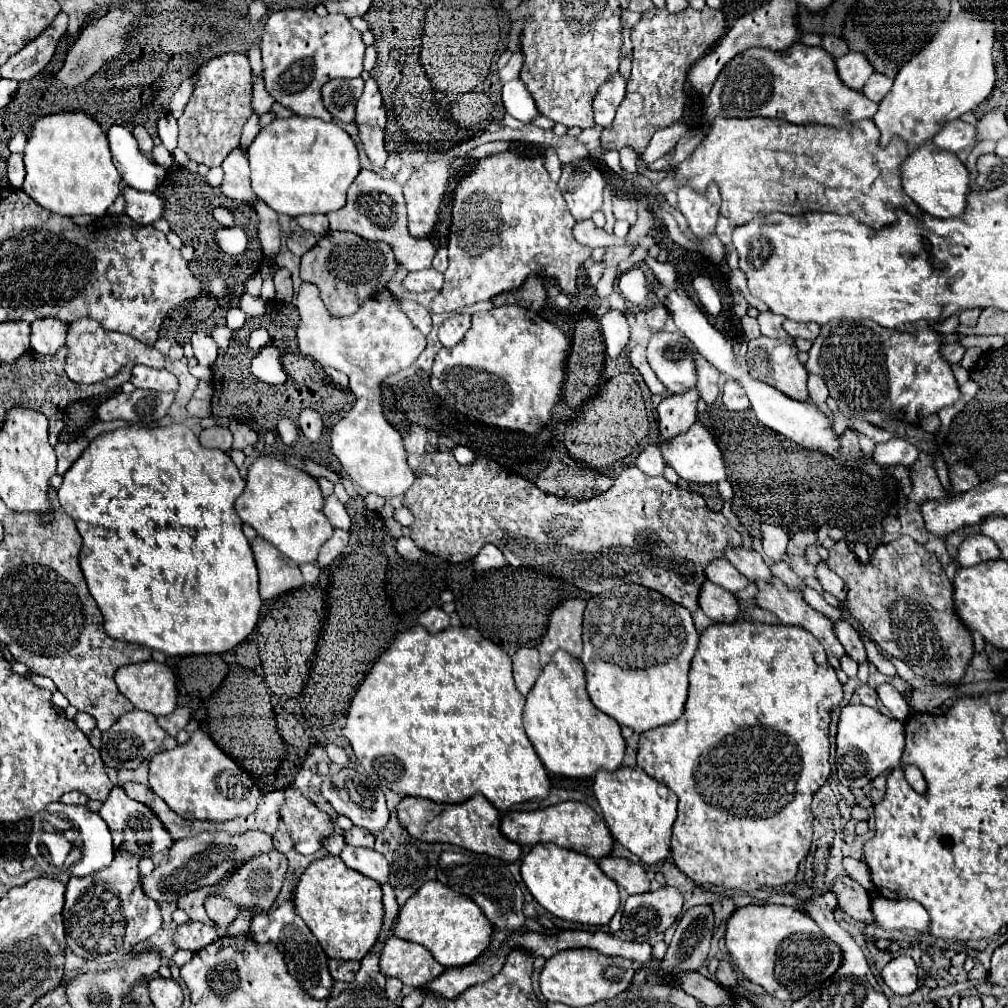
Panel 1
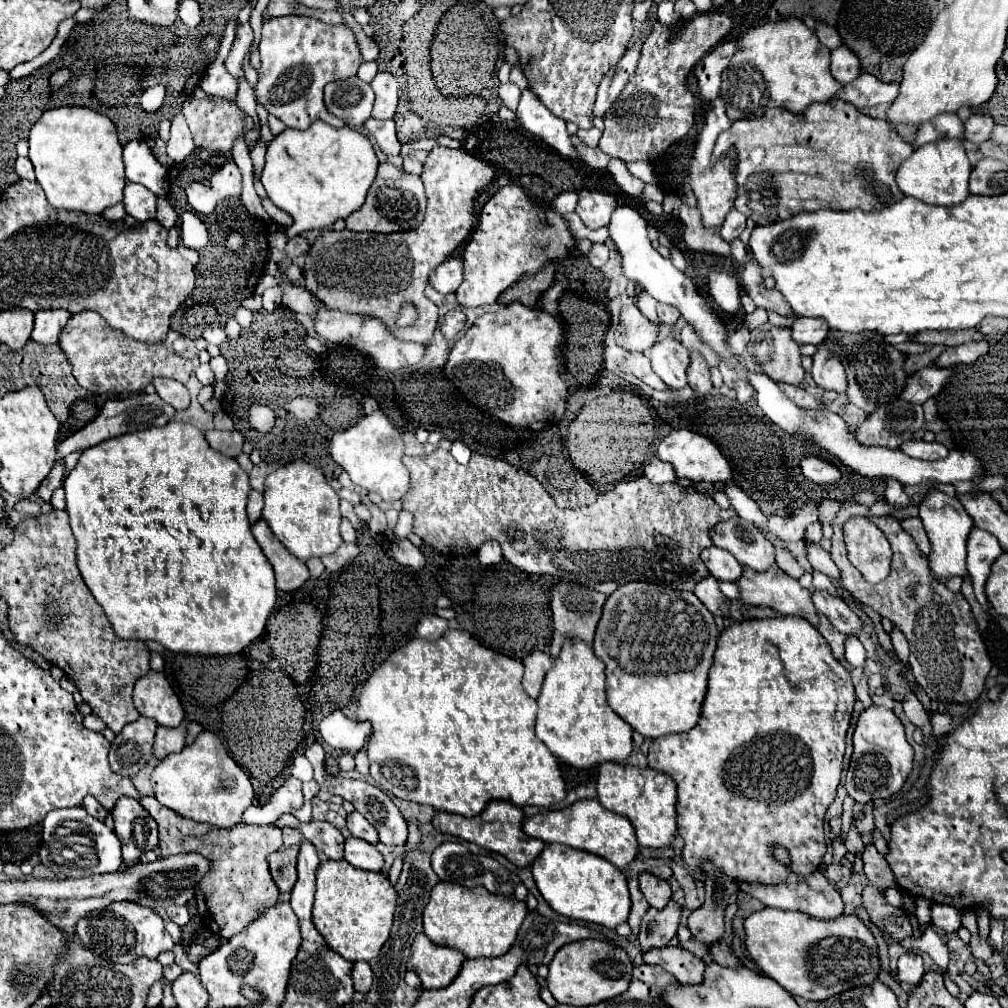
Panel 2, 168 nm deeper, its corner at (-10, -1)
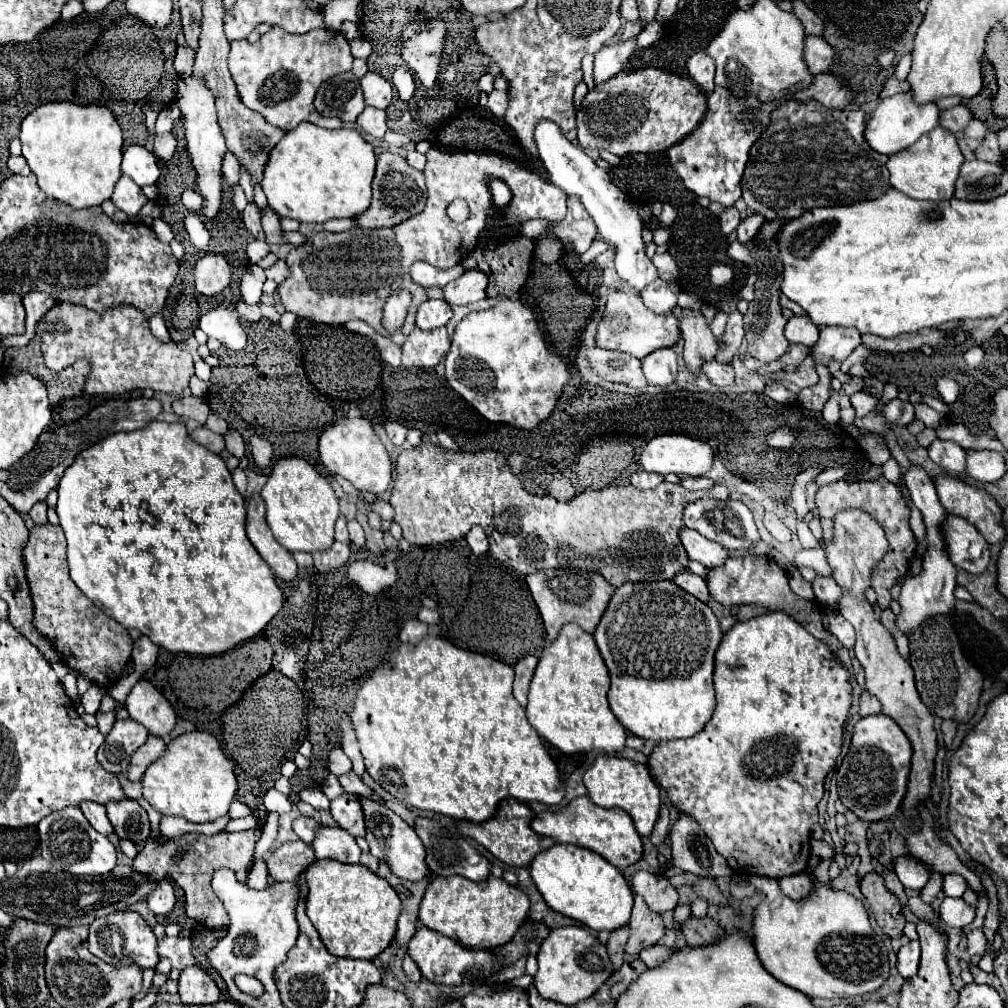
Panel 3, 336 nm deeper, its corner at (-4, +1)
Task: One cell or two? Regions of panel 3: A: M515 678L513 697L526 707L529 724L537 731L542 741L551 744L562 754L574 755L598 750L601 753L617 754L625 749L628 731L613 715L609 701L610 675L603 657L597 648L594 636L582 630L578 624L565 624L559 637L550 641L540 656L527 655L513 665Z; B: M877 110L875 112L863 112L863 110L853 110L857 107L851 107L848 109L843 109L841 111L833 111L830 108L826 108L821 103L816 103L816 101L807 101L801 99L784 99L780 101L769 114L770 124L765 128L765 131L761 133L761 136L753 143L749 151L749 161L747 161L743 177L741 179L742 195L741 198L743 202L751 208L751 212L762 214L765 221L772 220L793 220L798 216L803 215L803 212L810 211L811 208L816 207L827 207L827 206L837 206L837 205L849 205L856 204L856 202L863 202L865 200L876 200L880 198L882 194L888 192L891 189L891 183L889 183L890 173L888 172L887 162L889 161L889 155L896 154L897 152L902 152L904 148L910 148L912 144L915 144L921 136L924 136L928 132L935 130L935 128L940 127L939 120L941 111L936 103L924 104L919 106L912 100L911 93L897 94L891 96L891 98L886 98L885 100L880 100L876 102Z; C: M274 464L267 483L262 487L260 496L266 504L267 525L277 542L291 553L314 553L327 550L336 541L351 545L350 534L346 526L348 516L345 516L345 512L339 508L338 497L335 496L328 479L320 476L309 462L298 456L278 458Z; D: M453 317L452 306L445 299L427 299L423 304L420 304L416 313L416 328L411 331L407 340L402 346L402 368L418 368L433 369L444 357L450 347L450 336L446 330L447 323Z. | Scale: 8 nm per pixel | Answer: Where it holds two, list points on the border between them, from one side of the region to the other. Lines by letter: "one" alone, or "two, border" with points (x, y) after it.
A: two, border (538, 656), (536, 667), (530, 679), (526, 707)
B: two, border (869, 112), (863, 137), (872, 149), (888, 155)
C: two, border (342, 511), (337, 516), (333, 527), (335, 541)
D: two, border (416, 327), (421, 329), (444, 327)

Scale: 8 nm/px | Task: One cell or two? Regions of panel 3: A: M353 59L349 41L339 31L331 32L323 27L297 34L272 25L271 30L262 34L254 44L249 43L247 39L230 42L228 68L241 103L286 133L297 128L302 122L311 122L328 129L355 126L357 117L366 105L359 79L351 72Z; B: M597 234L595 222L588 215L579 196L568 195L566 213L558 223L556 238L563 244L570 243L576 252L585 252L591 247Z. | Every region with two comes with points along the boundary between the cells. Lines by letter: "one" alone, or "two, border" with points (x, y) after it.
A: two, border (350, 71), (325, 79), (316, 89), (313, 99), (320, 114), (336, 116), (345, 125)
B: one

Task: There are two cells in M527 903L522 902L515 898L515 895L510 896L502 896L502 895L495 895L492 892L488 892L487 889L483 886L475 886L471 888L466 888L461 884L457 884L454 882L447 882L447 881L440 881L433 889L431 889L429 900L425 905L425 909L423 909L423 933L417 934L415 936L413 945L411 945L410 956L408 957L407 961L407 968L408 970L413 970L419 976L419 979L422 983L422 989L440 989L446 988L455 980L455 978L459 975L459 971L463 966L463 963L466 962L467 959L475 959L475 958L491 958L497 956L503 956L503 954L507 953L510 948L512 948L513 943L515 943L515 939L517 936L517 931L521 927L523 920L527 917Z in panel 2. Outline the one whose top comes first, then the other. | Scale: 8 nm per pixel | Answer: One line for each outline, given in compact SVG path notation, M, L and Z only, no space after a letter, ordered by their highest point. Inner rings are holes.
M440 881L431 889L429 900L423 909L423 933L431 942L457 949L468 959L503 956L515 943L517 931L527 917L527 908L527 903L518 900L515 895L495 895L483 886L466 888L454 882Z
M420 933L411 945L407 968L419 976L423 990L440 989L455 980L467 959L461 951L439 946Z

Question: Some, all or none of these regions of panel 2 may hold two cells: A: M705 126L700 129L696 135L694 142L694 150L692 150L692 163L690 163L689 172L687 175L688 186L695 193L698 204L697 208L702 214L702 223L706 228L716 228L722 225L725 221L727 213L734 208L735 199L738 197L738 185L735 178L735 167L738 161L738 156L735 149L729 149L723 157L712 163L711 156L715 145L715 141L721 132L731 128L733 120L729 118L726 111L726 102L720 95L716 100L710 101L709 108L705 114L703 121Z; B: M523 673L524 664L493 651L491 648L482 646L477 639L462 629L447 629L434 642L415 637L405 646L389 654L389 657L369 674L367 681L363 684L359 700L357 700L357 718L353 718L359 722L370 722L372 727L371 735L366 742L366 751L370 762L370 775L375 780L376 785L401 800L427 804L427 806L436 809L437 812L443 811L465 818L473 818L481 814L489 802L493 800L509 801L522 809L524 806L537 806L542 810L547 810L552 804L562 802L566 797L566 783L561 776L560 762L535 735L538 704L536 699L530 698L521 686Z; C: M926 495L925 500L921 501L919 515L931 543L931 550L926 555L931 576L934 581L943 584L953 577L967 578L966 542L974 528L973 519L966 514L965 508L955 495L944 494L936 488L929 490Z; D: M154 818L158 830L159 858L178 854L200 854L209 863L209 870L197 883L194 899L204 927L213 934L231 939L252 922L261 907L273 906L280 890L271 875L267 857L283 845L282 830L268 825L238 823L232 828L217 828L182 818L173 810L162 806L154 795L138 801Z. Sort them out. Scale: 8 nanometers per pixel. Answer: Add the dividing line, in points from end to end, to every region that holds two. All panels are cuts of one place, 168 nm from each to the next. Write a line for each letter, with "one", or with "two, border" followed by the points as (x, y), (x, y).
A: one
B: one
C: one
D: one

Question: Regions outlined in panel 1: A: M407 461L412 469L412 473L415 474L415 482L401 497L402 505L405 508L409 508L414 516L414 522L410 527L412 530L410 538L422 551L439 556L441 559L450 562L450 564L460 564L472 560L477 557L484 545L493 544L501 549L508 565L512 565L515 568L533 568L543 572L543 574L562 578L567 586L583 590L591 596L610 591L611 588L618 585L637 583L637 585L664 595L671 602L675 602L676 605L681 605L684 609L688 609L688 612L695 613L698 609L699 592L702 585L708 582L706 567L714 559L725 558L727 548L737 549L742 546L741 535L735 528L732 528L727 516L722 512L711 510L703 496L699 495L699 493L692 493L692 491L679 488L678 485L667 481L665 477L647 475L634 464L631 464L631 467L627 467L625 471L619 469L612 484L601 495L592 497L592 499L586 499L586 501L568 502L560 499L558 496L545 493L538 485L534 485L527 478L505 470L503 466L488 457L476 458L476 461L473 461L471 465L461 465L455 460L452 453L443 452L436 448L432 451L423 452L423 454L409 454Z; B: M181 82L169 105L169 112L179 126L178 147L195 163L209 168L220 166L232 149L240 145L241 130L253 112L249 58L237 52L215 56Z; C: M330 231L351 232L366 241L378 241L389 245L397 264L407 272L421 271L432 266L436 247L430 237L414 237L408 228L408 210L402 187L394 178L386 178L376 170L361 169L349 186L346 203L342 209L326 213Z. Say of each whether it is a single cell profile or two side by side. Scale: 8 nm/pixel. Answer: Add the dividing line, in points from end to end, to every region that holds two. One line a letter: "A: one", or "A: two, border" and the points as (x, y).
A: one
B: two, border (192, 75), (194, 80), (192, 91), (182, 113), (177, 119)
C: one

